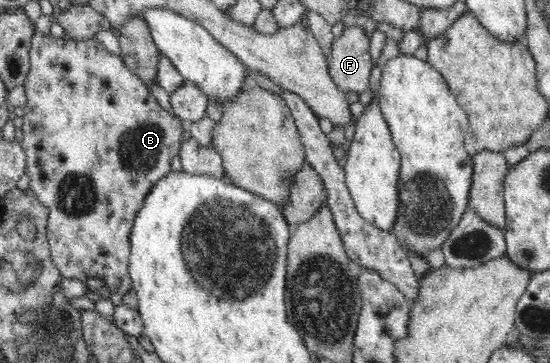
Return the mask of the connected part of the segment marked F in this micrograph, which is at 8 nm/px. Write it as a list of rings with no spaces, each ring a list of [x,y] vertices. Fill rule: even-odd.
[[[344,28],[333,35],[326,59],[326,74],[343,94],[363,93],[369,85],[373,61],[363,28]]]

